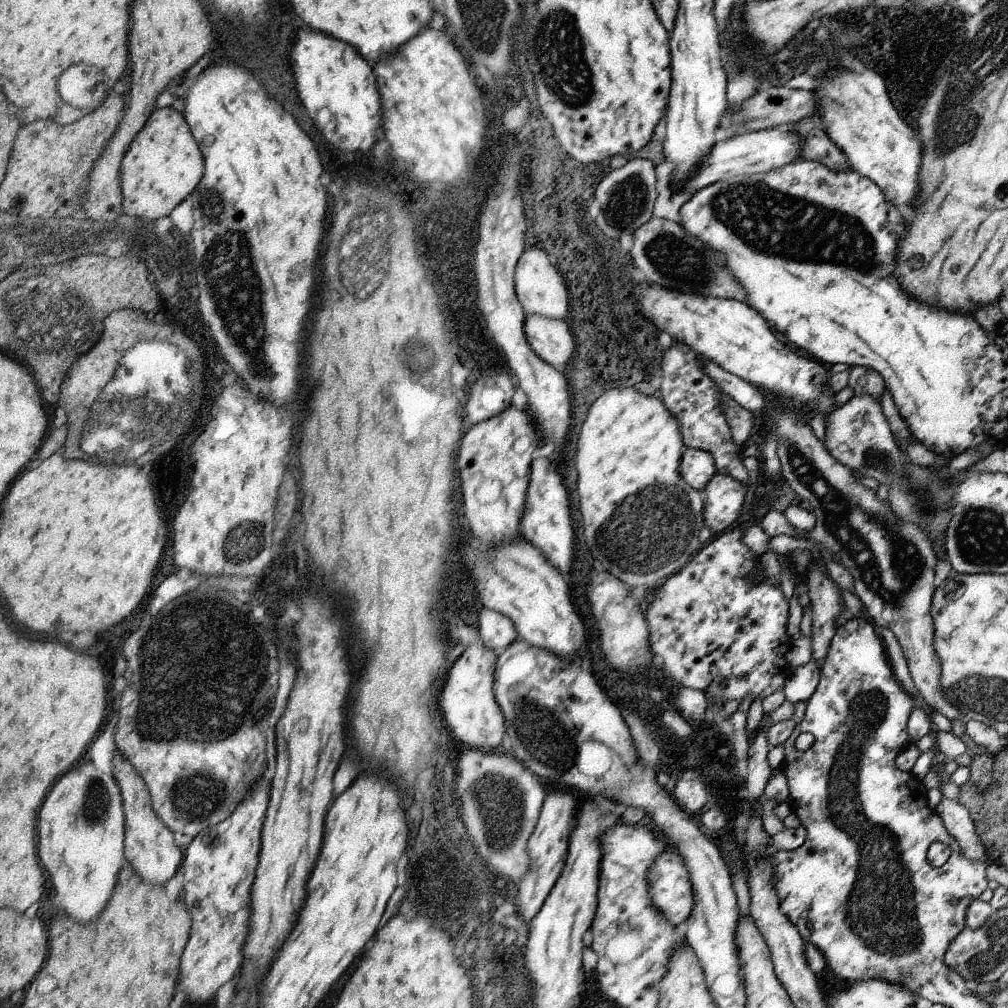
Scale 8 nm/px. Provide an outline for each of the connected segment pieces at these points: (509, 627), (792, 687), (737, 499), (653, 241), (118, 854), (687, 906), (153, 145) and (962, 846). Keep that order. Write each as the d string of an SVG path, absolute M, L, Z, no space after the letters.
M481 610L477 618L477 630L481 636L481 642L487 650L501 650L511 646L513 640L519 636L515 634L513 622L507 616L501 616L495 610Z
M811 658L807 664L793 668L793 674L785 678L783 684L783 696L787 700L787 704L791 702L793 706L797 706L797 702L805 702L809 700L809 696L813 694L813 690L819 684L819 676L821 676L821 668L817 666L817 662Z
M725 474L709 480L709 486L705 488L705 526L711 530L711 534L739 522L747 488L749 486Z
M651 218L643 226L639 226L633 234L633 248L629 256L635 268L645 276L647 284L657 284L665 290L679 290L683 294L699 294L709 298L725 298L737 300L747 306L745 290L737 284L739 280L725 268L725 258L713 248L705 246L697 236L687 234L681 226L677 226L671 218Z
M81 764L65 772L53 792L41 804L37 840L41 840L41 864L49 872L57 906L77 920L93 920L105 906L119 866L125 856L125 808L121 808L119 784L93 764Z
M663 850L649 870L649 894L653 906L671 926L685 922L695 906L693 884L683 858L673 850Z
M157 108L149 114L145 128L137 134L137 140L129 146L121 160L121 206L123 214L131 218L155 222L161 216L169 218L169 212L199 186L199 178L205 172L195 140L187 132L187 124L179 112L171 108Z
M941 796L939 804L935 806L935 814L941 818L943 828L955 840L955 844L965 854L965 858L971 858L977 862L987 858L965 806L961 806L957 800L949 800L949 798Z

